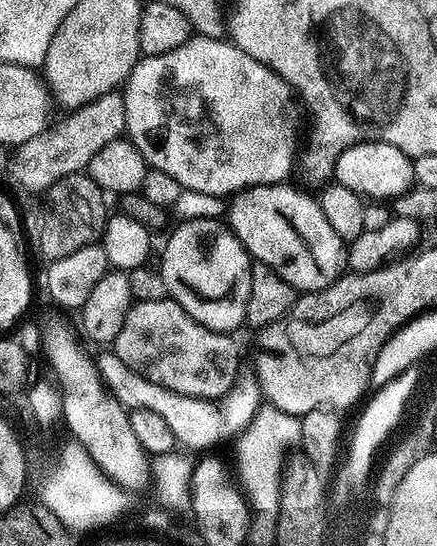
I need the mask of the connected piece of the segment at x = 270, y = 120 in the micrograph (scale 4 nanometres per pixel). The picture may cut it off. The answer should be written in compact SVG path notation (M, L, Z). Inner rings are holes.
M195 34L168 53L139 58L131 69L130 75L127 76L120 94L123 101L124 121L126 122L125 138L129 139L132 145L136 145L136 149L144 157L147 168L155 167L162 170L163 173L169 173L176 181L180 181L180 185L185 190L230 197L237 192L246 191L250 187L263 187L283 182L287 178L285 175L289 173L290 166L293 163L295 166L294 123L290 120L290 99L292 100L290 87L274 71L260 65L252 57L248 57L248 53L244 53L236 44L225 38L209 39L206 35Z

